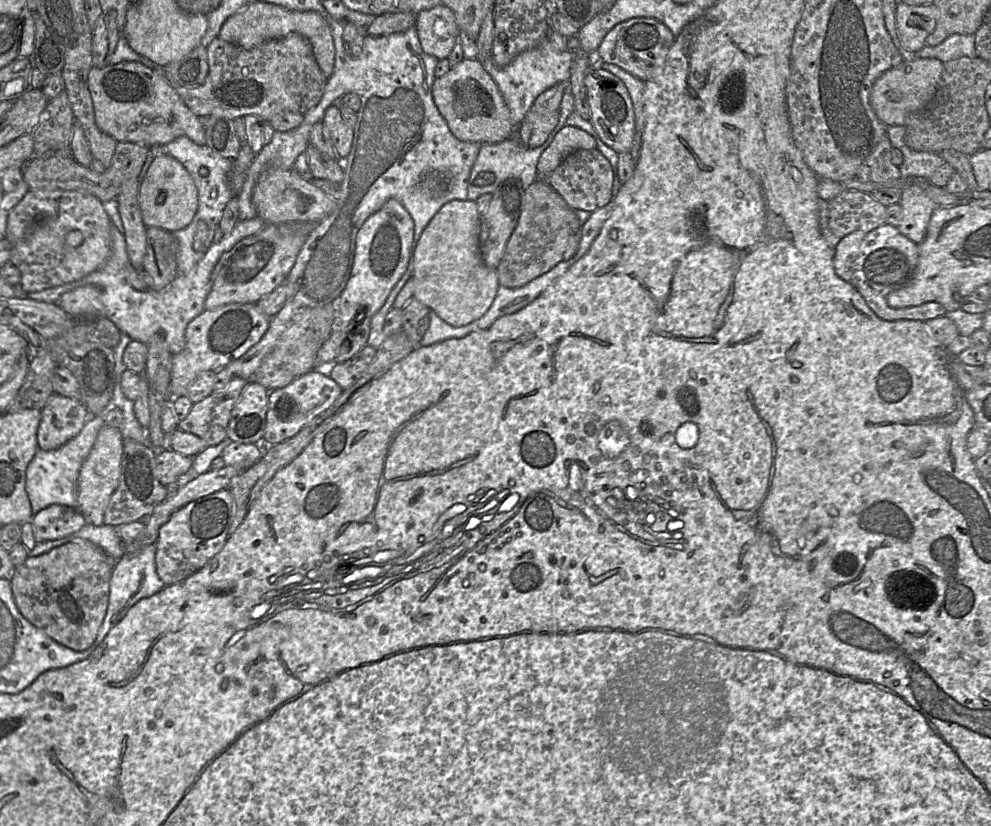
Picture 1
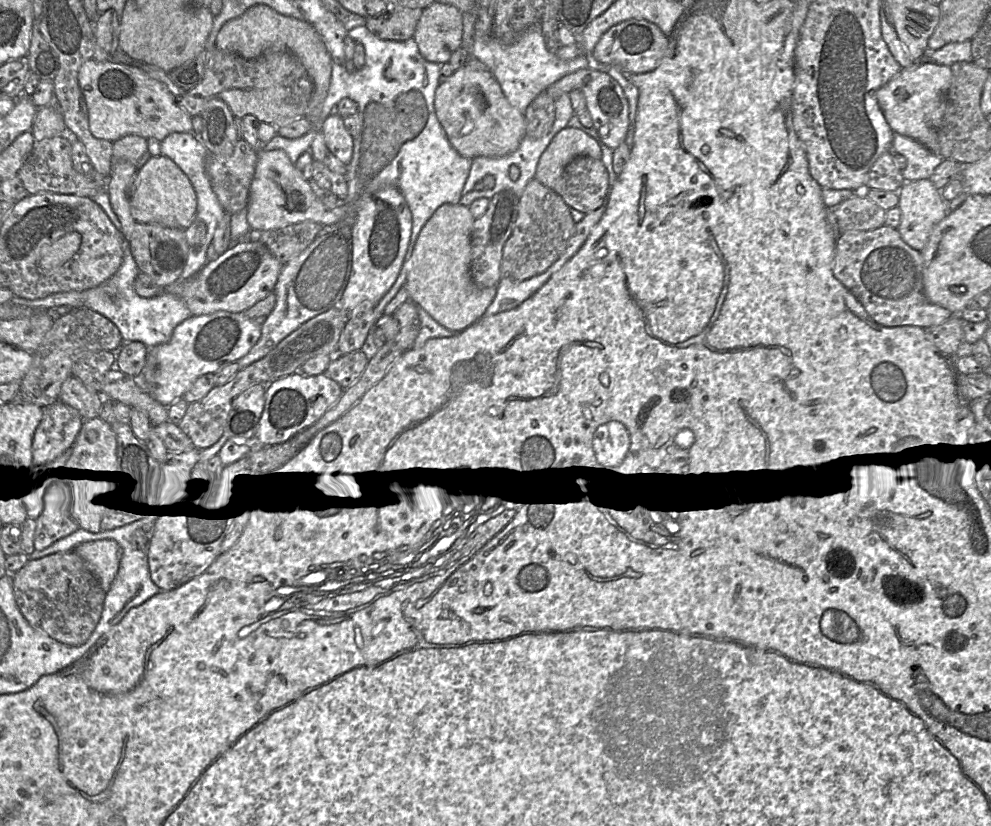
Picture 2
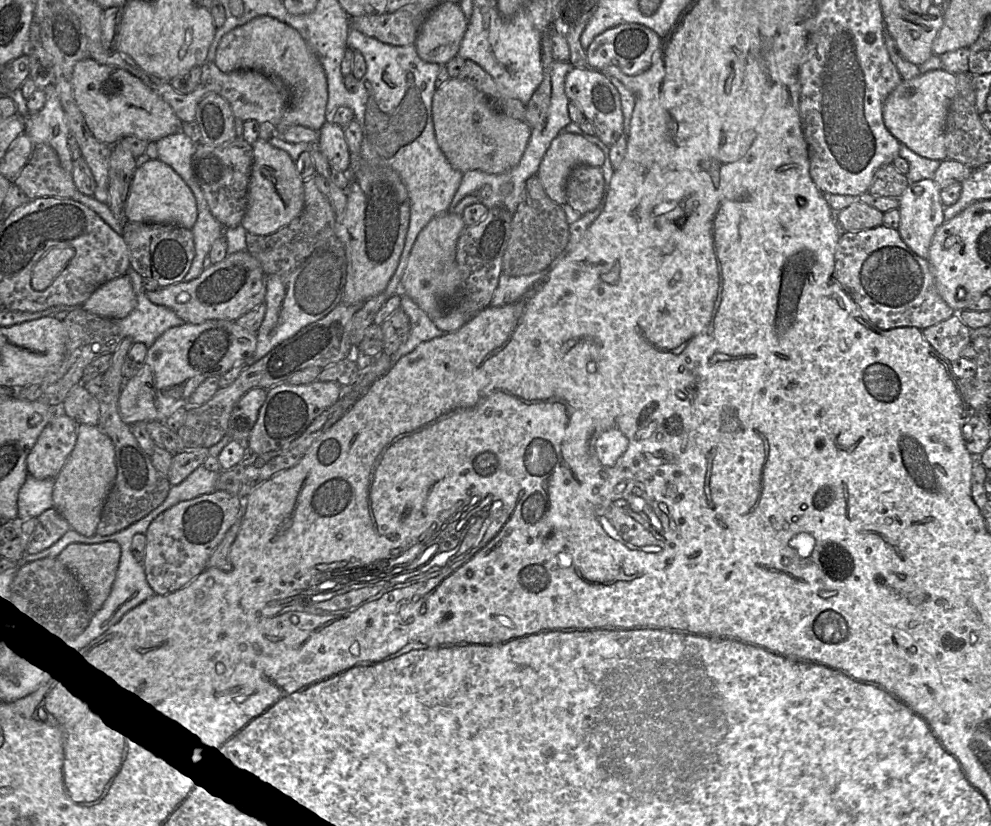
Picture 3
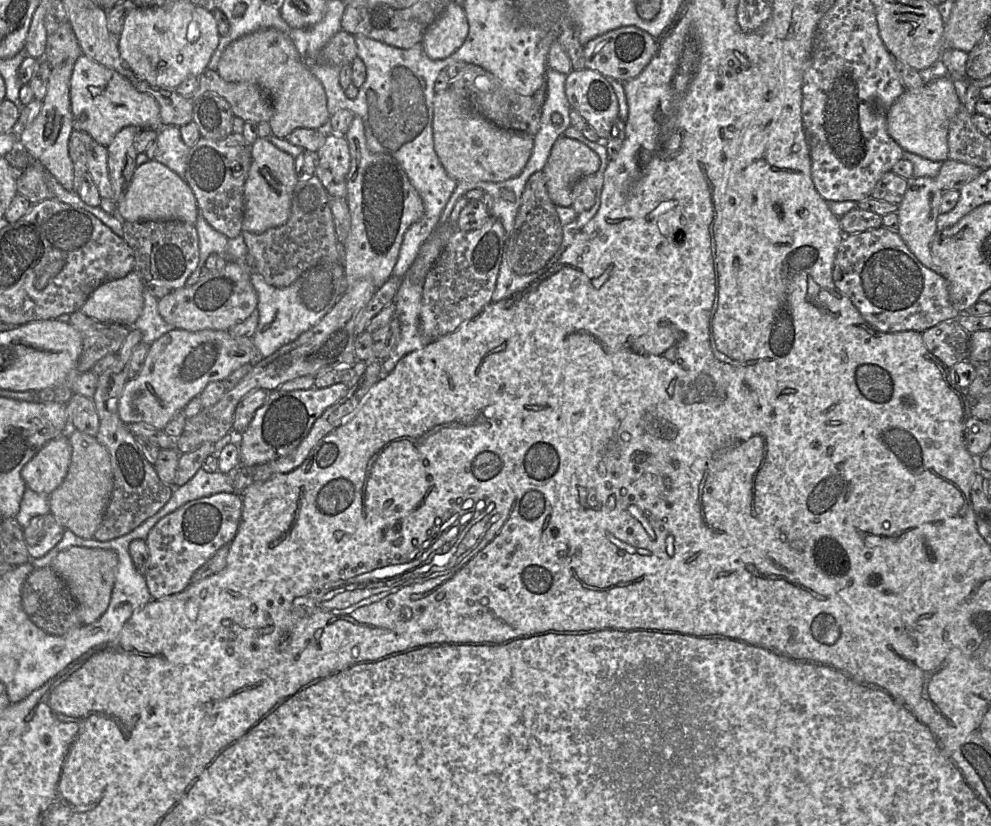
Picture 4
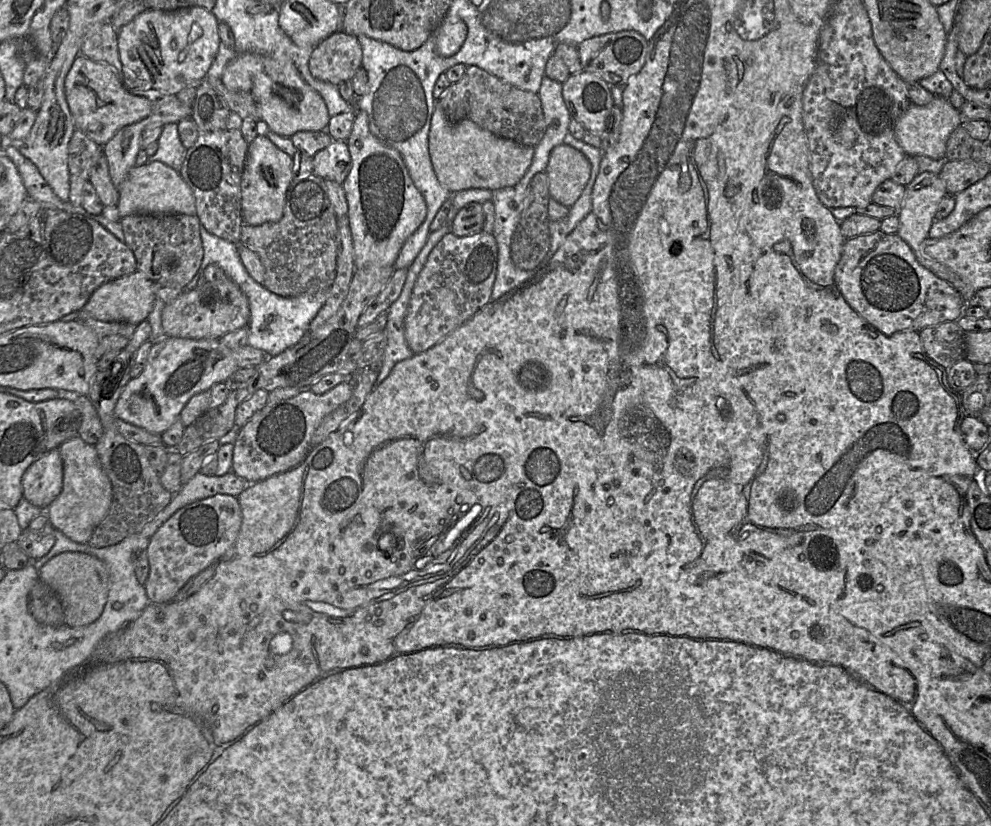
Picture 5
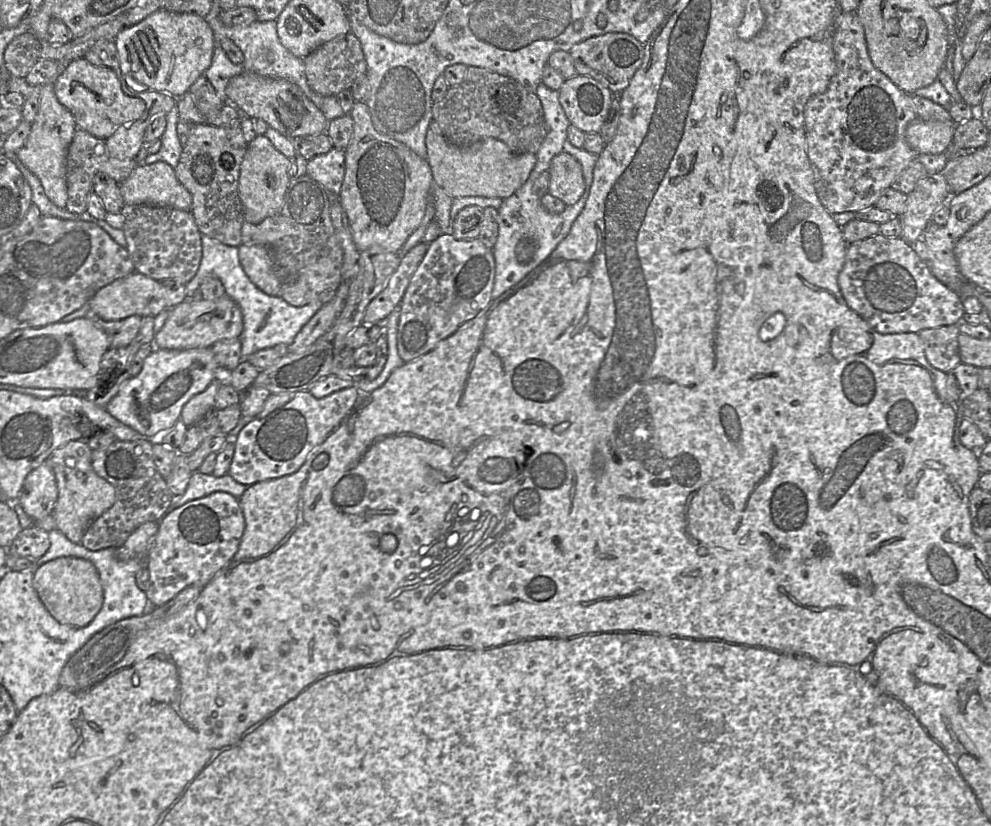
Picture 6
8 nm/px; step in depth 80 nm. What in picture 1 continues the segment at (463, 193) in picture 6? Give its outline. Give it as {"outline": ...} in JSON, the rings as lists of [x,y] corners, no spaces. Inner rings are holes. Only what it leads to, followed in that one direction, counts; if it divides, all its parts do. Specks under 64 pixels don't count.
{"outline":[[[464,58],[441,77],[432,88],[433,100],[453,135],[465,142],[498,143],[516,129],[509,107],[491,75],[478,59]]]}

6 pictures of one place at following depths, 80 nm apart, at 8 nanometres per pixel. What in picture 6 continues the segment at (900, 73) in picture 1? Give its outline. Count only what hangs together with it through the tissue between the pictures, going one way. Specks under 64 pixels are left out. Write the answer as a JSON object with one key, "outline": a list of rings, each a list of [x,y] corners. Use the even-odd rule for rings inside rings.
{"outline":[[[918,118],[908,125],[905,137],[909,146],[918,155],[941,154],[952,144],[956,125],[952,119],[924,121]]]}

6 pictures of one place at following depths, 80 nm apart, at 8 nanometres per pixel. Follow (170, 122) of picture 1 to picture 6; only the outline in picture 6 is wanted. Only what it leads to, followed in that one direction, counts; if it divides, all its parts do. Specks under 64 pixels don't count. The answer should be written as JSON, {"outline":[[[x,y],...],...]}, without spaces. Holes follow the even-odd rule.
{"outline":[[[84,57],[74,59],[65,65],[55,78],[54,91],[58,101],[73,115],[77,129],[104,140],[119,126],[141,118],[146,107],[142,99],[124,94],[120,81],[111,68],[93,65]]]}

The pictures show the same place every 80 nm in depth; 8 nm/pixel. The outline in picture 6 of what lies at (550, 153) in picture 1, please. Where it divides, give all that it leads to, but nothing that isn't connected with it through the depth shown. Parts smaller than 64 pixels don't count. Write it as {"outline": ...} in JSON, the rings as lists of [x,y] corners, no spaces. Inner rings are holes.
{"outline":[[[563,151],[555,155],[548,172],[548,193],[568,206],[581,198],[585,190],[582,166],[572,155]]]}

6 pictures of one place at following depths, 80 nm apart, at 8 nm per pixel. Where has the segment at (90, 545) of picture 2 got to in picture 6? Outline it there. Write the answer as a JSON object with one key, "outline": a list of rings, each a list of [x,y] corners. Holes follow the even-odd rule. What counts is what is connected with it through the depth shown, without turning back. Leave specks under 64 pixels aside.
{"outline":[[[59,557],[35,566],[33,588],[50,615],[59,623],[84,627],[98,613],[103,602],[103,588],[96,567],[78,557]]]}

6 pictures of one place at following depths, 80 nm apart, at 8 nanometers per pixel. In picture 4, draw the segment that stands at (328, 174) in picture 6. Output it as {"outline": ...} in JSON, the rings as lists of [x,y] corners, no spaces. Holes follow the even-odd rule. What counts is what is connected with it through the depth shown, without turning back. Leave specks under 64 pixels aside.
{"outline":[[[328,133],[324,145],[315,153],[317,165],[328,169],[337,179],[345,179],[350,169],[350,153],[345,136]]]}

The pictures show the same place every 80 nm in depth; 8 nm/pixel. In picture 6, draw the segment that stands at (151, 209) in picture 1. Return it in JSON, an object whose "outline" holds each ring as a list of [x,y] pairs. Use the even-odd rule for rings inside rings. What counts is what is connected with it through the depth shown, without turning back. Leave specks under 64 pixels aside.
{"outline":[[[165,162],[138,165],[120,184],[127,206],[150,204],[190,211],[191,193],[179,182],[175,169]]]}

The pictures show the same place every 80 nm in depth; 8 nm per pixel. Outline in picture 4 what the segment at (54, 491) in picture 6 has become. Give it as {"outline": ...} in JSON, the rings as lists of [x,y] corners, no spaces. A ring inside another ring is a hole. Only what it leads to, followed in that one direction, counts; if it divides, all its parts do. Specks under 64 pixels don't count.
{"outline":[[[68,434],[48,441],[22,469],[21,475],[27,488],[50,496],[66,477],[71,450]]]}

